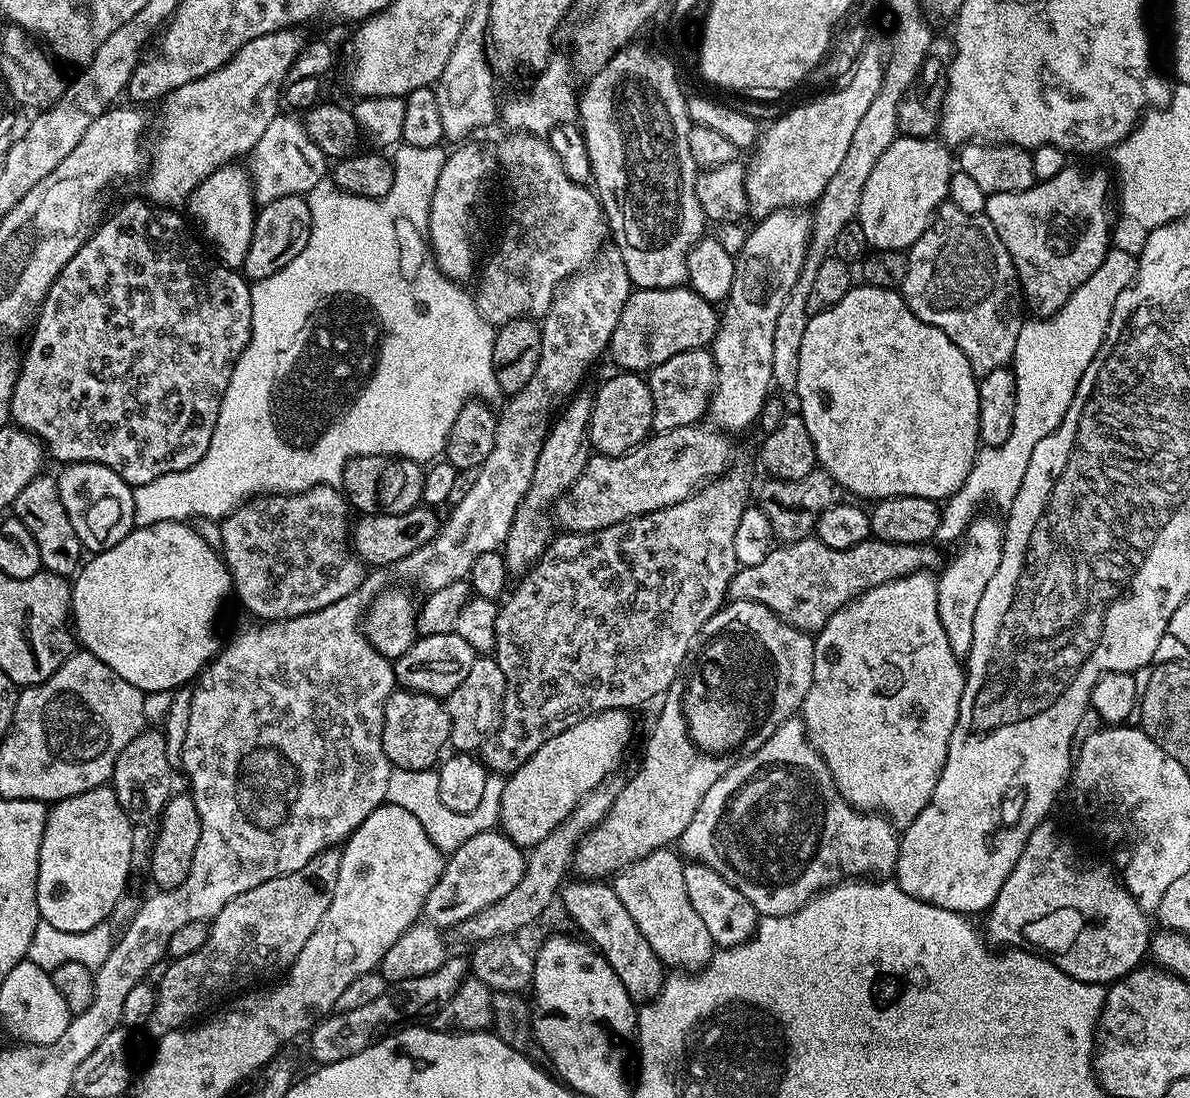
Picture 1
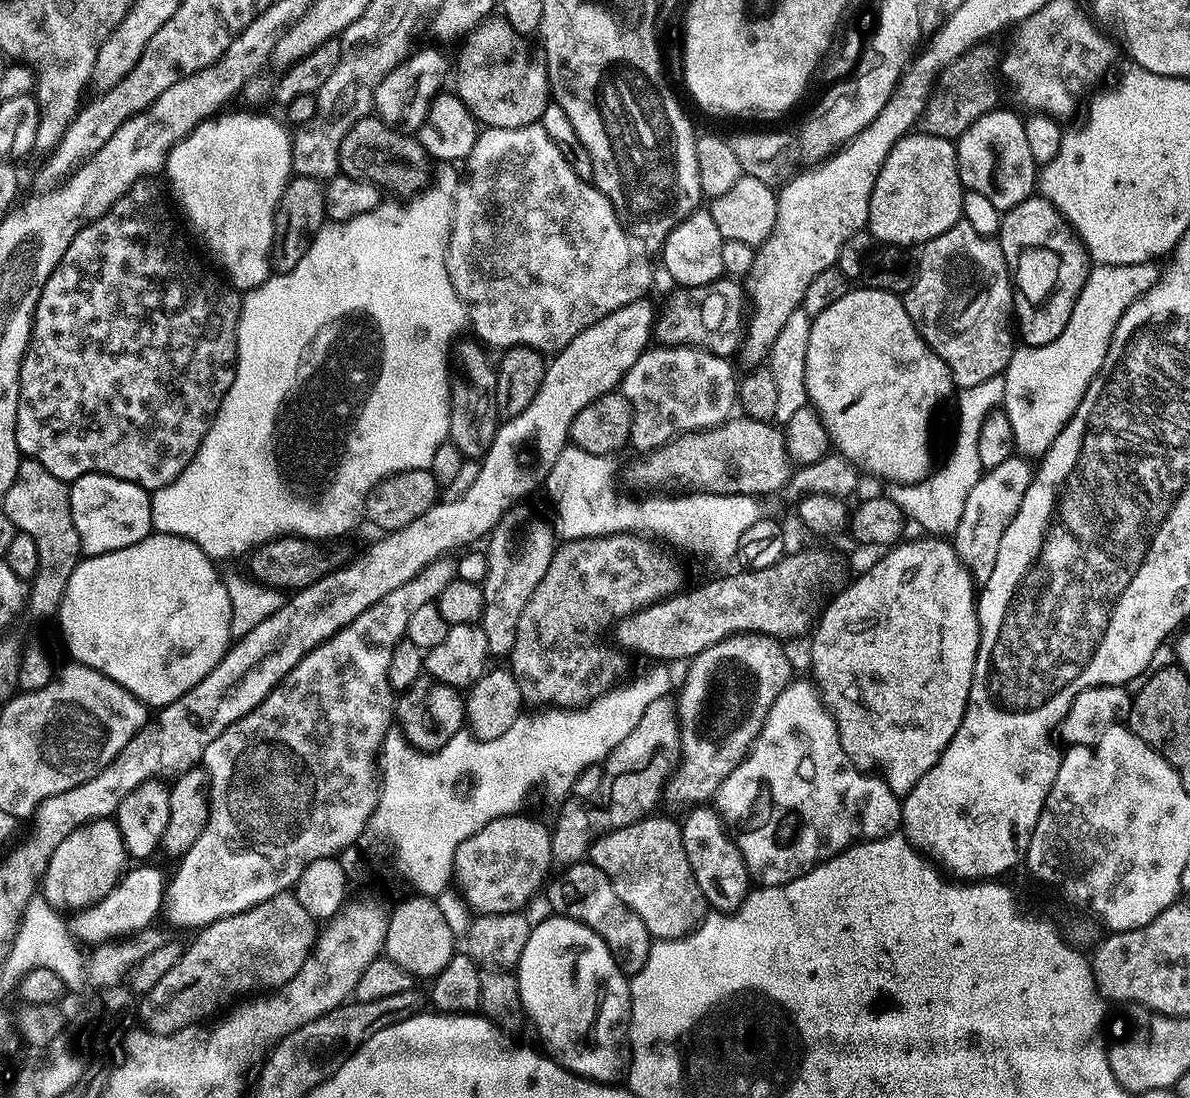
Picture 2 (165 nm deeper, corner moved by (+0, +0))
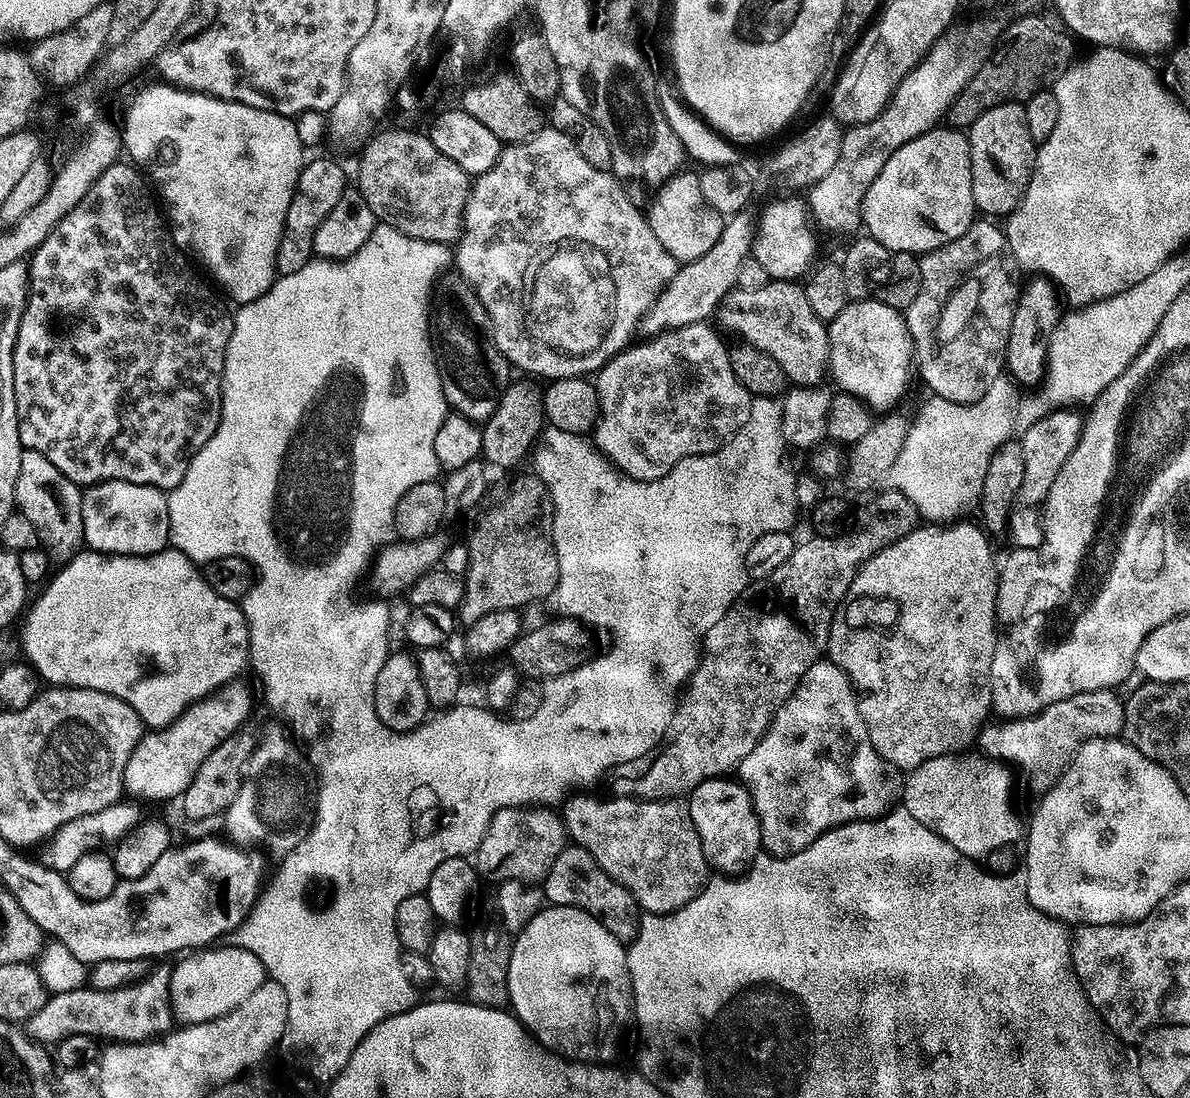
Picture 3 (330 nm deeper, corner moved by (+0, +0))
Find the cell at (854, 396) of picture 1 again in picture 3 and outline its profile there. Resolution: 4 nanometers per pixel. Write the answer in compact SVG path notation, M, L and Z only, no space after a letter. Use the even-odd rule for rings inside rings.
M879 298L851 301L827 325L828 330L828 367L830 376L836 379L836 388L842 392L848 392L856 396L869 409L884 414L892 408L904 396L908 388L908 379L914 376L914 353L912 339L908 329L908 321L905 313L894 306L886 306Z

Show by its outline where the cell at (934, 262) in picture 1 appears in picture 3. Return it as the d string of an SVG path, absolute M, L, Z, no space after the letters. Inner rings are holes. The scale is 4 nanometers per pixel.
M977 218L962 238L954 238L954 242L946 242L946 246L923 253L919 262L922 287L918 289L918 298L914 298L906 310L918 376L924 379L928 392L933 396L941 396L951 403L978 402L989 389L990 382L1001 376L1006 368L1010 326L1018 295L1018 265L1008 248L1008 237L999 223Z

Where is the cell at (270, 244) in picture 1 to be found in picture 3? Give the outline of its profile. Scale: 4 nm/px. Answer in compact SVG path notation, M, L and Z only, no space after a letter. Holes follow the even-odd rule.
M320 156L317 160L309 159L305 163L296 183L296 192L290 198L290 210L286 210L286 222L282 238L278 242L276 270L280 276L302 270L302 266L306 266L309 260L313 259L314 234L318 226L322 226L322 218L330 214L344 191L344 168L338 161L331 160L328 156Z

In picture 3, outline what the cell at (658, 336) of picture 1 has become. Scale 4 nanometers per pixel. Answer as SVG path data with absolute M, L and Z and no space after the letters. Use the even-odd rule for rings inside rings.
M772 280L758 290L744 290L735 287L721 297L720 304L714 311L714 320L725 333L727 333L726 331L733 332L734 335L740 336L736 338L743 343L770 354L770 358L774 358L774 362L778 362L778 366L782 366L785 377L793 385L816 386L823 381L820 379L826 376L828 330L825 321L820 320L818 314L814 314L814 310L810 310L810 306L807 305L803 283L791 280Z

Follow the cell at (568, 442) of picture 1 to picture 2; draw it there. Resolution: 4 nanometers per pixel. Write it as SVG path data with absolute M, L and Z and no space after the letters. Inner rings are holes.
M505 518L492 529L487 537L486 555L488 569L483 582L484 615L482 627L486 634L489 657L511 657L516 638L518 620L522 618L522 610L530 602L534 590L538 590L538 582L546 578L546 570L550 566L552 556L558 549L558 537L553 525L528 524L521 532L516 532L516 524L512 518Z

